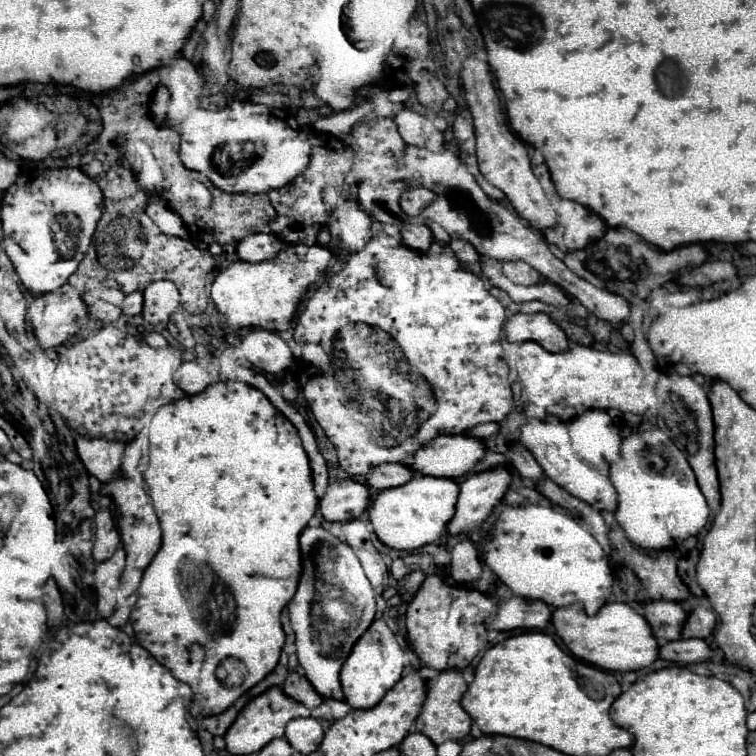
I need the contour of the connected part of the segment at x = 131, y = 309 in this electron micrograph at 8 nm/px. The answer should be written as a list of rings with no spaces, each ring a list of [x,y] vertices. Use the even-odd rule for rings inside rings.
[[[134,291],[134,293],[128,293],[120,305],[122,313],[126,315],[138,315],[142,311],[142,293],[140,291]]]

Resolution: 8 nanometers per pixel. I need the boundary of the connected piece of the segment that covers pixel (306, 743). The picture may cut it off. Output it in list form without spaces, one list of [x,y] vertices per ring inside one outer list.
[[[298,717],[286,725],[284,737],[298,753],[310,755],[320,747],[322,737],[324,737],[324,729],[314,717],[308,717],[308,719]]]

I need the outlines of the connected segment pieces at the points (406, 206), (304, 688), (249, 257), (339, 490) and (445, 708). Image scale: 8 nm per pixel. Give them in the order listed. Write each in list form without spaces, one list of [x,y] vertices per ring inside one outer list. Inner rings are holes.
[[[410,185],[400,197],[400,207],[402,207],[402,211],[406,215],[416,215],[432,197],[434,197],[434,193],[430,191],[430,197],[428,197],[428,189],[426,187]]]
[[[290,673],[282,685],[282,691],[288,697],[294,697],[296,701],[304,703],[308,709],[318,707],[320,703],[324,703],[324,699],[314,691],[314,687],[308,683],[306,677],[302,677],[300,673]]]
[[[254,233],[236,243],[236,253],[242,261],[266,261],[274,257],[278,247],[280,241],[272,233]]]
[[[340,479],[328,485],[324,497],[318,501],[320,513],[326,521],[356,519],[368,503],[368,485],[352,479]]]
[[[456,669],[442,671],[436,679],[426,681],[426,697],[424,697],[422,711],[420,711],[418,719],[416,719],[416,723],[418,723],[418,729],[426,737],[432,739],[434,745],[440,745],[444,741],[458,741],[458,739],[464,739],[470,733],[472,719],[464,711],[464,707],[460,705],[462,691],[466,691],[466,689],[468,689],[468,683],[464,681],[462,673],[456,671]]]

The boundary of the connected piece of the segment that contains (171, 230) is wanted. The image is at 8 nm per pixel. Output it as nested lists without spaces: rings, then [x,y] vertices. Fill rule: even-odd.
[[[150,201],[146,205],[146,213],[148,217],[158,225],[158,229],[166,235],[176,235],[179,238],[188,238],[188,230],[182,219],[170,211],[166,205],[162,205],[160,201]]]

